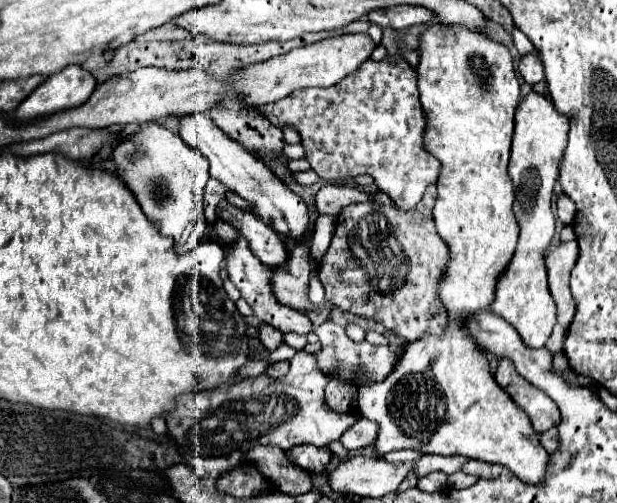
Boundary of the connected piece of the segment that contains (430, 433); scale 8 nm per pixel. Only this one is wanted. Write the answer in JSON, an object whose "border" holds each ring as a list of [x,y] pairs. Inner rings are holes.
{"border":[[[431,22],[427,26],[427,30],[421,34],[419,38],[419,64],[417,64],[417,74],[419,74],[419,92],[421,92],[421,104],[423,104],[423,110],[429,118],[429,130],[425,134],[425,148],[429,150],[429,154],[433,154],[441,164],[443,164],[443,170],[439,174],[439,180],[437,180],[437,190],[439,190],[439,198],[437,198],[437,204],[435,204],[435,210],[433,210],[433,216],[435,216],[435,224],[437,224],[437,232],[439,236],[447,242],[449,246],[449,262],[445,266],[445,272],[441,276],[441,282],[439,282],[439,298],[447,310],[447,324],[445,324],[445,330],[441,336],[431,336],[431,334],[423,334],[419,340],[413,340],[413,342],[405,342],[399,346],[397,350],[397,362],[393,366],[393,370],[385,376],[385,380],[381,382],[371,382],[369,386],[363,386],[359,388],[359,410],[361,412],[381,412],[381,436],[377,436],[377,442],[375,442],[375,456],[377,458],[383,458],[387,452],[391,450],[419,450],[423,454],[461,454],[465,458],[473,458],[473,460],[483,460],[483,462],[491,462],[491,464],[503,464],[507,468],[513,470],[513,474],[517,474],[517,478],[521,478],[523,482],[529,482],[529,484],[541,484],[543,482],[543,474],[545,474],[545,462],[549,460],[549,454],[547,450],[541,446],[539,442],[539,436],[535,434],[531,422],[529,422],[529,416],[523,414],[523,410],[509,398],[509,394],[505,394],[505,390],[497,384],[495,376],[491,374],[491,368],[489,368],[489,360],[487,360],[487,354],[477,346],[477,342],[471,340],[471,336],[467,334],[465,330],[465,322],[471,314],[475,312],[483,312],[483,310],[489,310],[489,306],[493,304],[495,300],[495,286],[497,286],[497,280],[499,276],[505,272],[505,268],[509,266],[513,254],[515,254],[515,246],[517,246],[517,238],[519,238],[519,222],[515,218],[515,212],[513,212],[513,204],[515,204],[515,186],[513,186],[513,180],[507,172],[507,166],[509,166],[509,154],[511,154],[511,136],[513,136],[513,114],[515,114],[515,108],[519,104],[519,82],[517,82],[517,76],[515,76],[515,70],[513,70],[513,60],[511,60],[511,54],[509,50],[487,38],[485,34],[481,32],[475,32],[475,30],[469,30],[469,28],[463,28],[463,26],[447,26],[447,24],[437,24],[437,22]]]}

